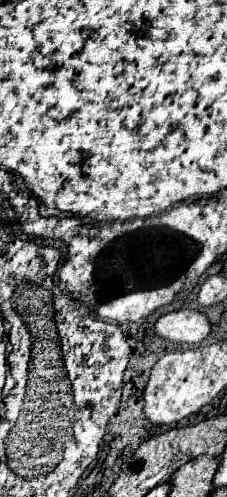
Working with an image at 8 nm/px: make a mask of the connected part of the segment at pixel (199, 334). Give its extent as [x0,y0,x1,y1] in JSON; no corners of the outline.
[154,310,210,344]

